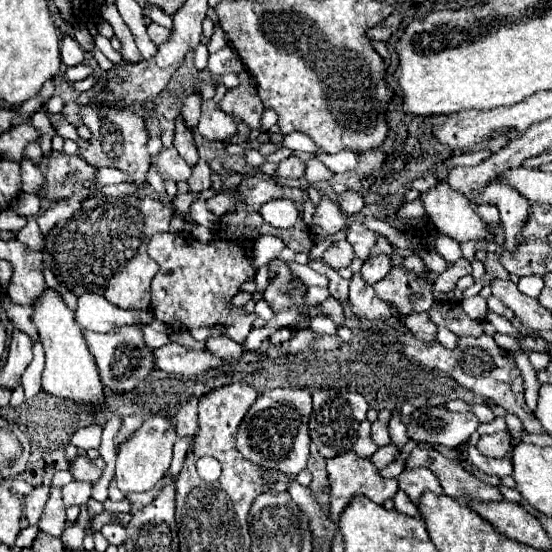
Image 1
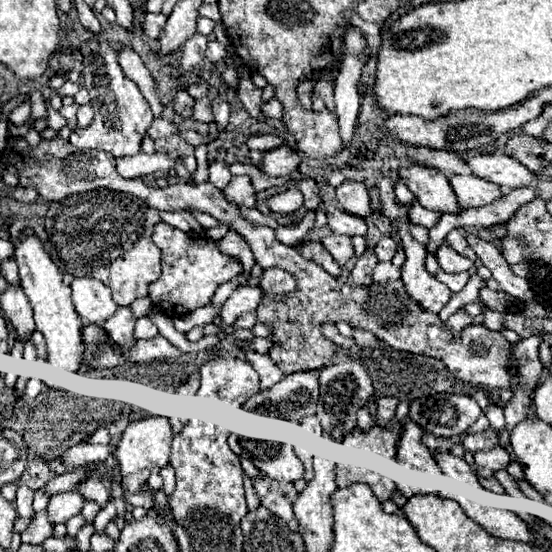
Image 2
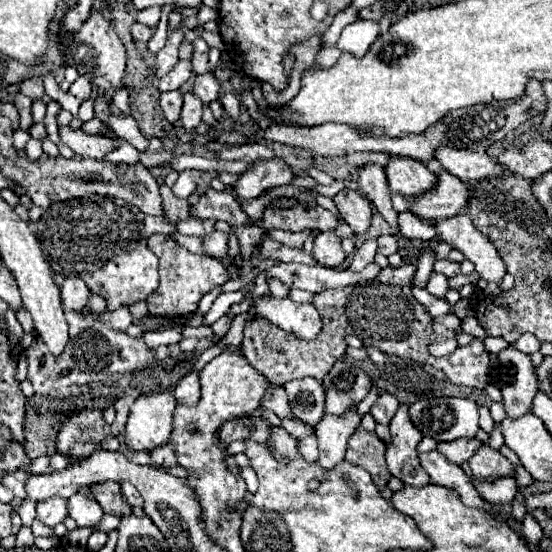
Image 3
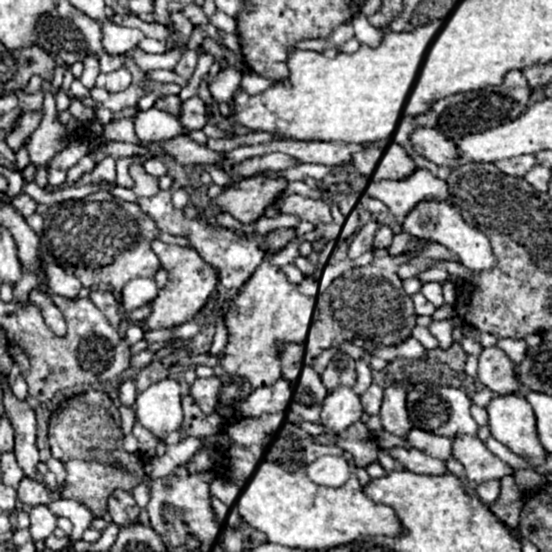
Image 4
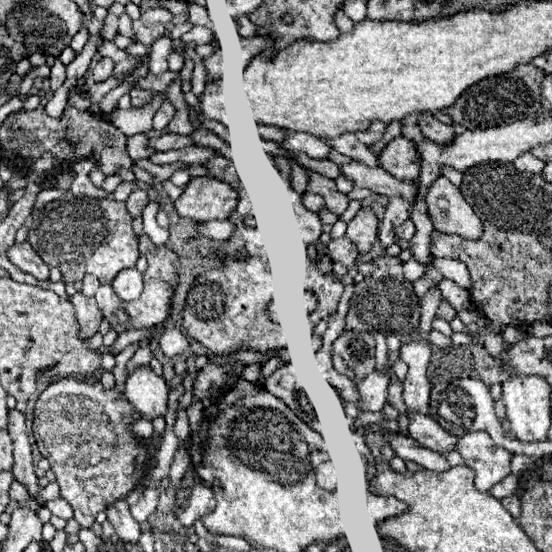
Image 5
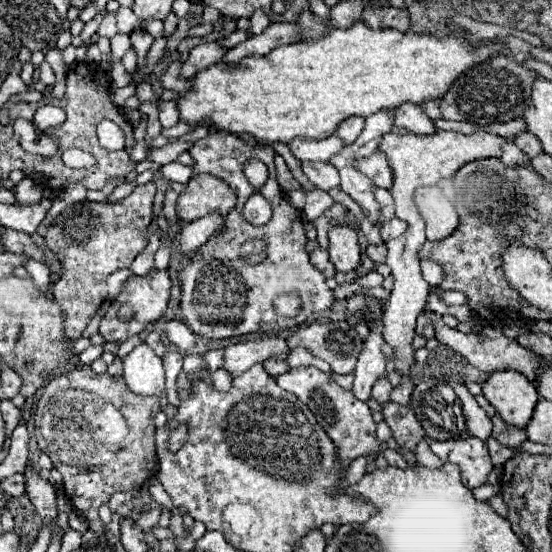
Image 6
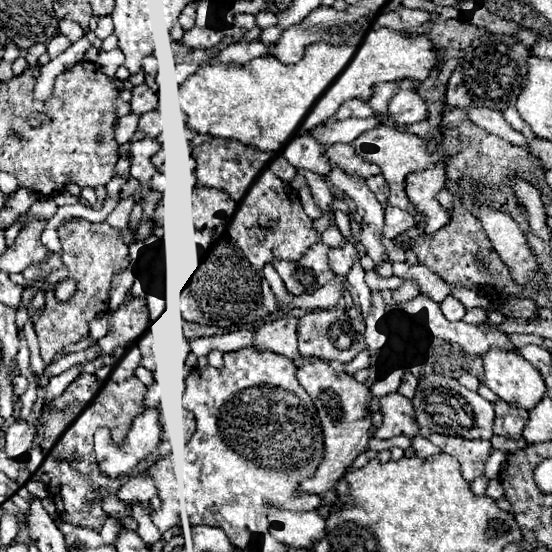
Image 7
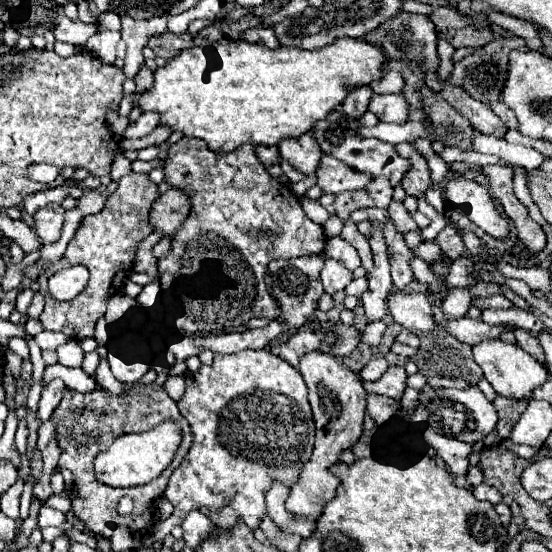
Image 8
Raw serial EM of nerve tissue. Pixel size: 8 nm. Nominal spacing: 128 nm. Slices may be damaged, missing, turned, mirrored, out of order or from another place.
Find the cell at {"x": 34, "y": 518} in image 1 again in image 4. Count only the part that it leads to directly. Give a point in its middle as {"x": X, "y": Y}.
{"x": 12, "y": 475}

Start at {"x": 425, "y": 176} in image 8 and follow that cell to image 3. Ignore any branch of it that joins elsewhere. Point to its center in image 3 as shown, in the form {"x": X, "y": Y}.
{"x": 460, "y": 232}

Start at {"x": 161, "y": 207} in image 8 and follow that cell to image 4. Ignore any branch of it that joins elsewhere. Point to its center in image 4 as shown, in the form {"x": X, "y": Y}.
{"x": 248, "y": 200}

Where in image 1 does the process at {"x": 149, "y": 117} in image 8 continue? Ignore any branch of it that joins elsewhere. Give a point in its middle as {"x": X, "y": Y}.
{"x": 216, "y": 126}

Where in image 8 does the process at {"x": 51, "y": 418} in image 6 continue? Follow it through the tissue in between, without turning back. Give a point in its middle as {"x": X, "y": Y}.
{"x": 85, "y": 425}

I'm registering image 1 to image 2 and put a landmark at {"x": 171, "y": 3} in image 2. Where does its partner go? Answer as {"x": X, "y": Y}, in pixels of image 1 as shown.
{"x": 168, "y": 12}

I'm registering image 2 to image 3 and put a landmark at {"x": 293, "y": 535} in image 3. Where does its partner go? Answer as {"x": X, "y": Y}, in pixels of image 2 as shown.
{"x": 290, "y": 545}

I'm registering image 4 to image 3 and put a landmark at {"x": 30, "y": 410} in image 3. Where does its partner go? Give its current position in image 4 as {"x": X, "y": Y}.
{"x": 34, "y": 412}

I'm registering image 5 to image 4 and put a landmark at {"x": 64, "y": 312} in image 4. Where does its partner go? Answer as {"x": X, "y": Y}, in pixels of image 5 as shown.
{"x": 49, "y": 312}

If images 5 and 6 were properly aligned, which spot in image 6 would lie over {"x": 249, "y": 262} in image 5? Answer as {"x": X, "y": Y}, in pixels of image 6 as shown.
{"x": 263, "y": 257}

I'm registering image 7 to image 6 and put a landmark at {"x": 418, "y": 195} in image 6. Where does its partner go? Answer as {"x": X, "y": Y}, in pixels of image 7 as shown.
{"x": 417, "y": 188}

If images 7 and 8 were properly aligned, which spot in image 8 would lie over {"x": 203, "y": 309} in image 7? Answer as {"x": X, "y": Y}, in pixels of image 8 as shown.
{"x": 196, "y": 317}

